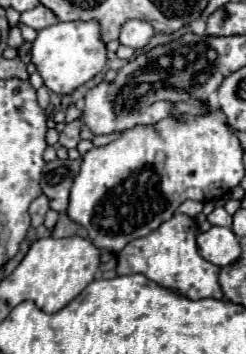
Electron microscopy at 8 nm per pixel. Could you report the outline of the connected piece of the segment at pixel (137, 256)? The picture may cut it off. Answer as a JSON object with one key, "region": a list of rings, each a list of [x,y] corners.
{"region":[[[176,213],[170,221],[162,223],[156,231],[130,241],[120,253],[118,253],[118,275],[132,275],[142,273],[150,281],[158,283],[160,287],[176,291],[180,297],[188,297],[192,301],[196,299],[224,299],[220,285],[218,285],[218,271],[220,267],[206,261],[196,245],[196,221],[188,215]]]}

